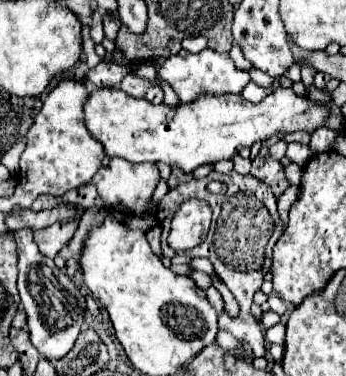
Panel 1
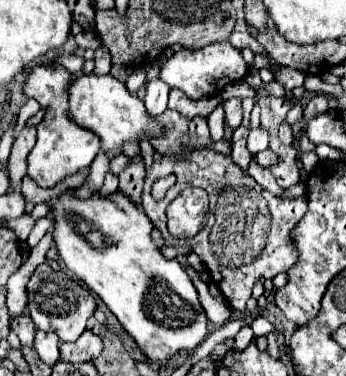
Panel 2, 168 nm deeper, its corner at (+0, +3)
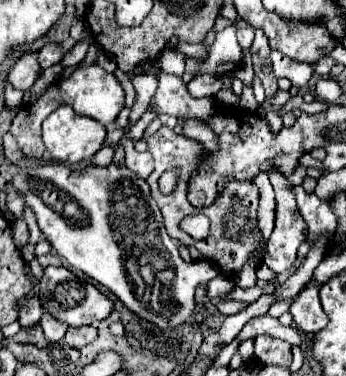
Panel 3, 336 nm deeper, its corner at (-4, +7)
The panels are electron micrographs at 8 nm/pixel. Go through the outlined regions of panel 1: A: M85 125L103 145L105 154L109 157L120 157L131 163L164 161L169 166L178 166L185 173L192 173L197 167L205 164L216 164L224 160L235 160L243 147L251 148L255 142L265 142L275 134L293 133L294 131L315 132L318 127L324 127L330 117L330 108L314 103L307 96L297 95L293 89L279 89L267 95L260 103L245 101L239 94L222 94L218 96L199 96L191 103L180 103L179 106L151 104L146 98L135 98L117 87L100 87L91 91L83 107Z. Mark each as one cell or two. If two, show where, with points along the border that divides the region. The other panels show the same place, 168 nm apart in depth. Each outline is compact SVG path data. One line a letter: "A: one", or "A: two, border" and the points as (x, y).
A: one

